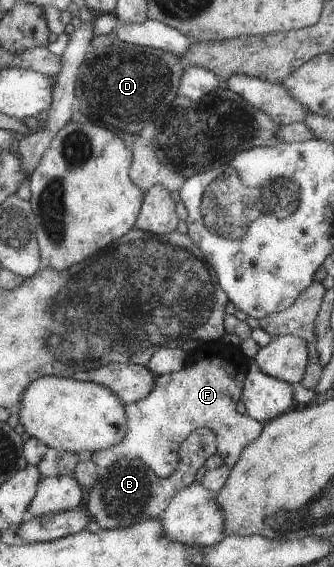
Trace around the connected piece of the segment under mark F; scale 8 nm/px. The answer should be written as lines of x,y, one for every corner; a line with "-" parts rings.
234,345
228,347
226,352
200,353
200,351
190,350
181,369
159,374
156,377
154,389
145,398
125,405
128,428
122,441
113,447
93,452
91,460
102,471
109,466
114,466
114,463
121,458
137,458
146,463
156,476
164,478
174,473
174,469
178,466
179,447
190,433
195,429
210,428
215,435
215,453
221,457
223,464
229,468
233,467
241,451
262,433
264,426
246,414
239,415
235,411
235,401
239,399
239,393
242,393
241,381
243,381
243,377
246,377
245,371
248,370
249,362
250,360
240,353
240,350

